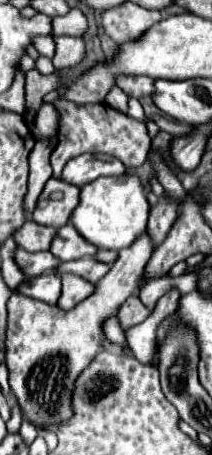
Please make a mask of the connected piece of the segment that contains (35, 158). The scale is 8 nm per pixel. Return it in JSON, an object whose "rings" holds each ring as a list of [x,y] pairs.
{"rings":[[[37,137],[35,147],[29,155],[29,191],[25,197],[25,207],[29,209],[29,213],[33,211],[35,201],[43,191],[43,185],[51,179],[51,163],[49,163],[51,151],[53,141],[49,137]]]}

